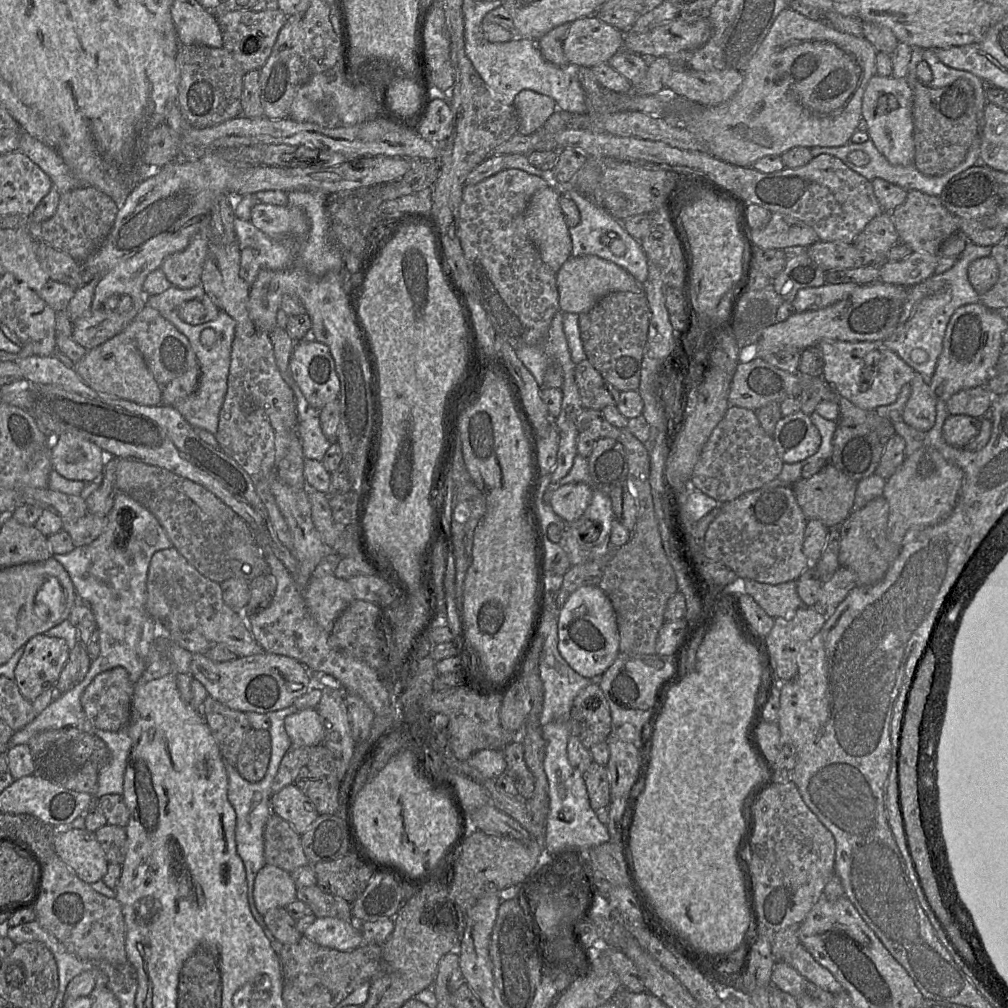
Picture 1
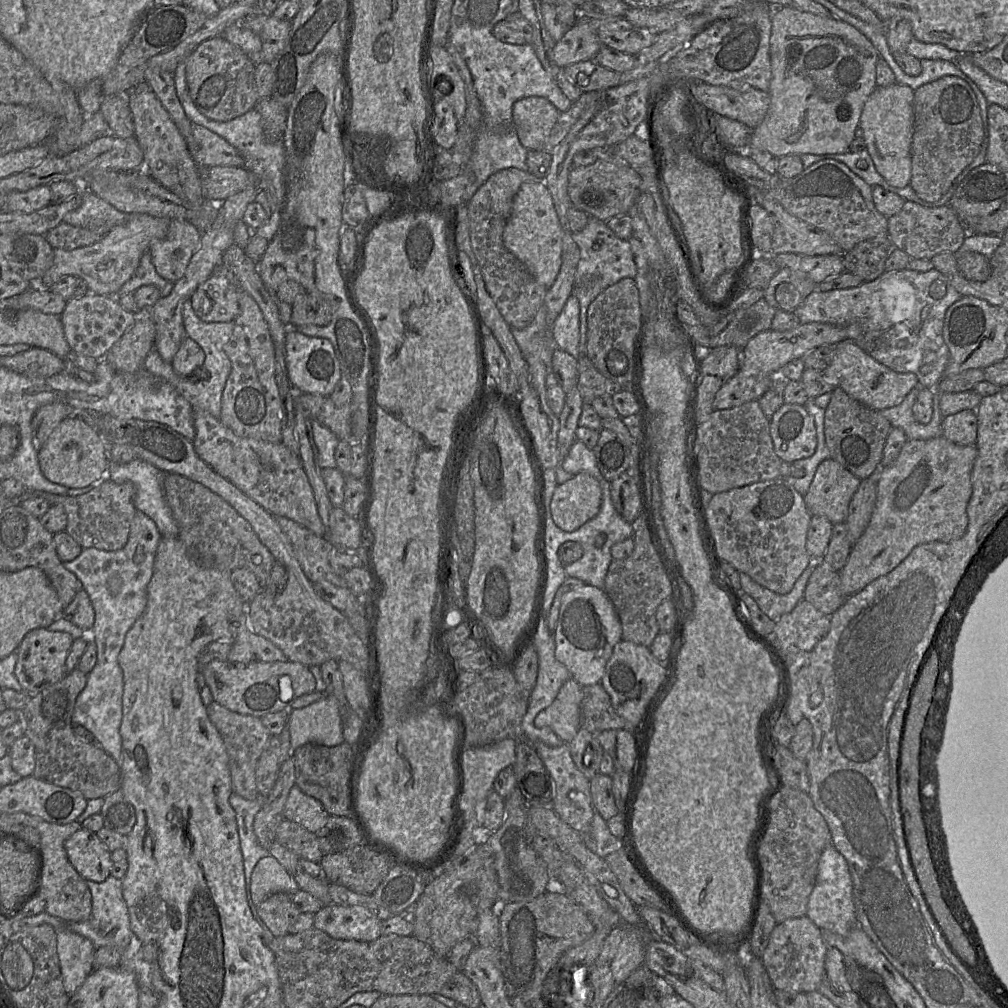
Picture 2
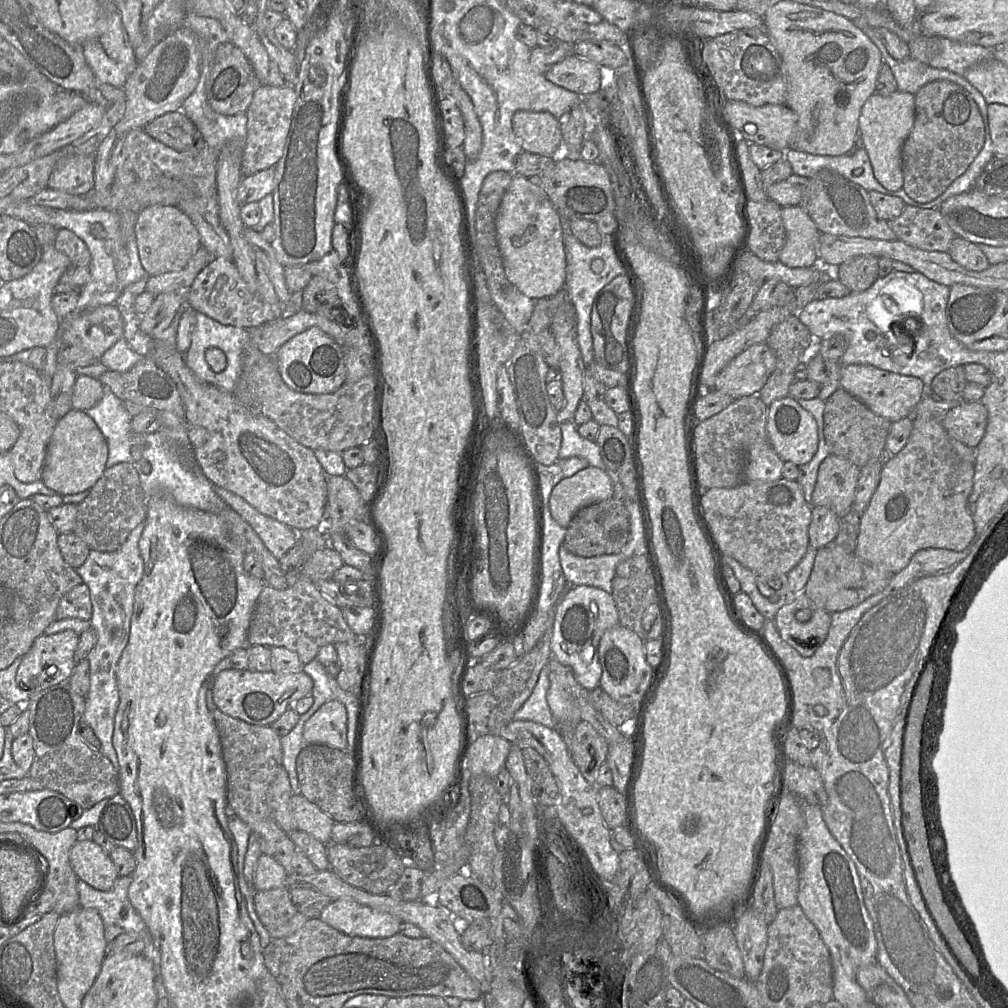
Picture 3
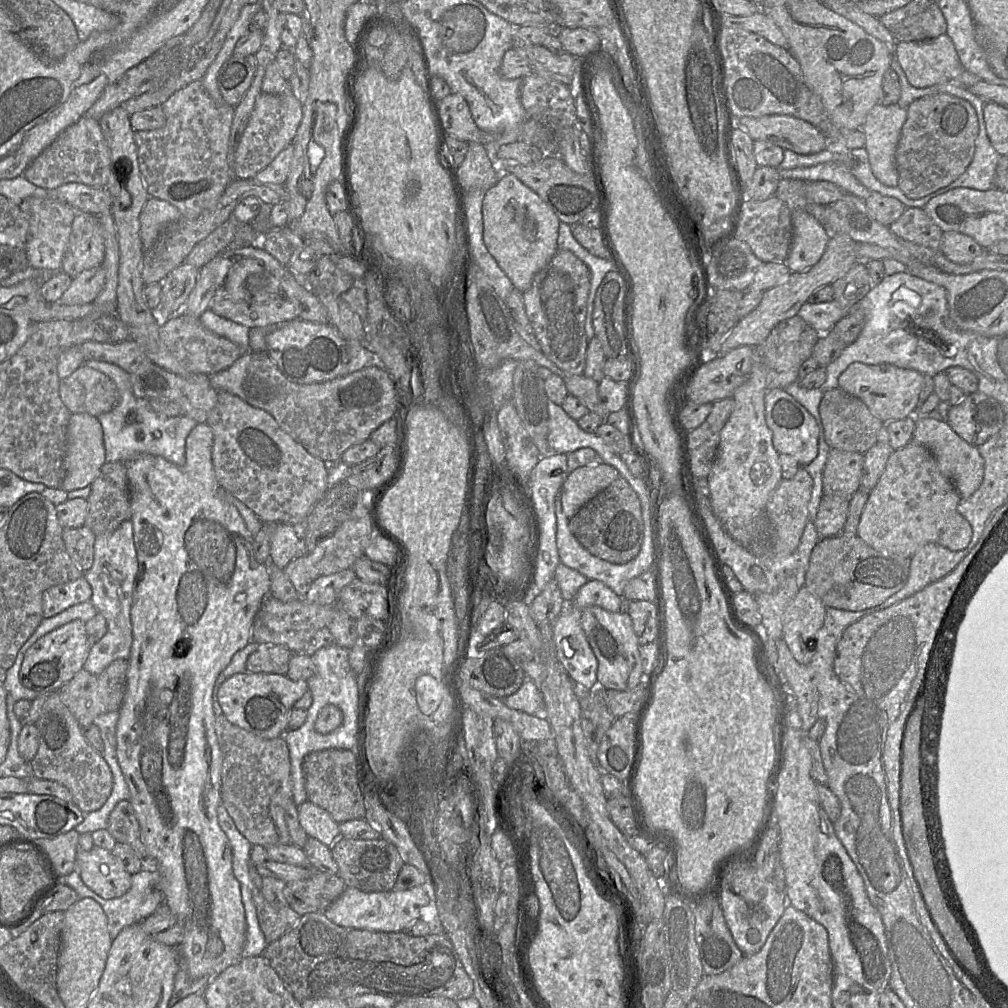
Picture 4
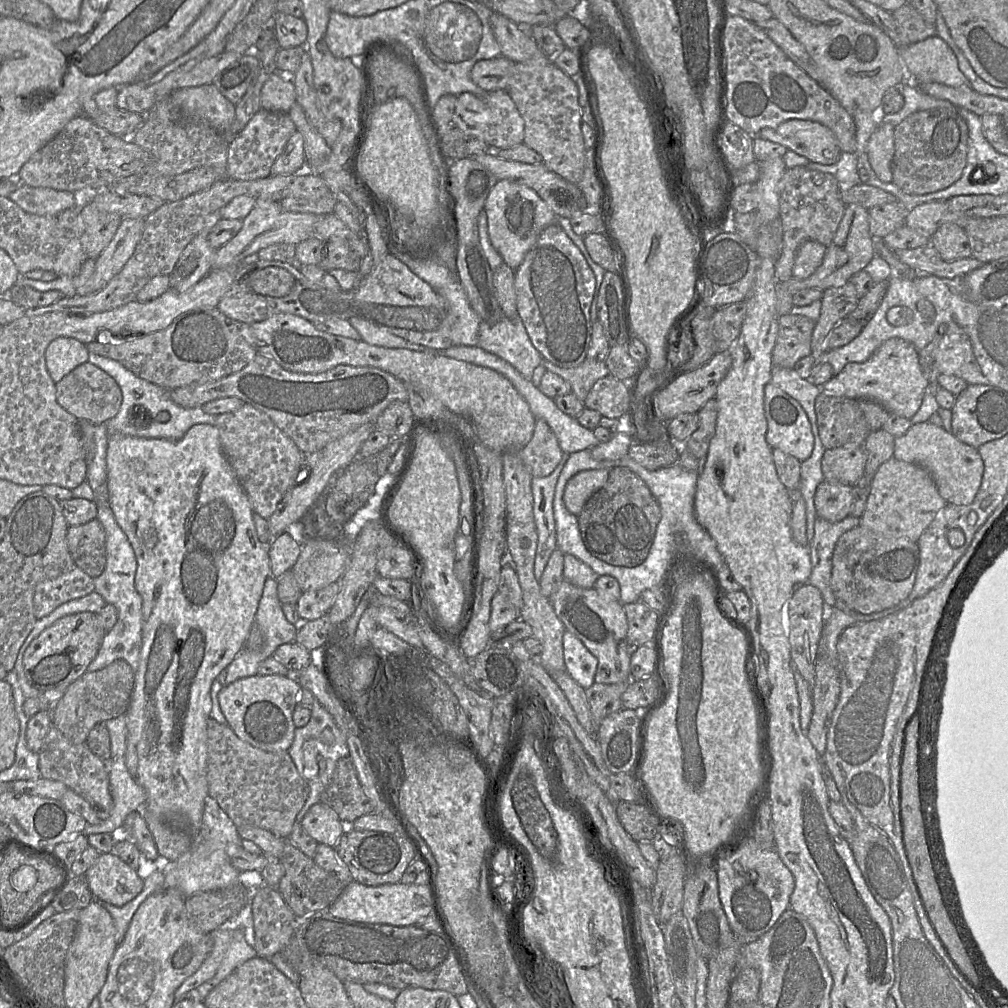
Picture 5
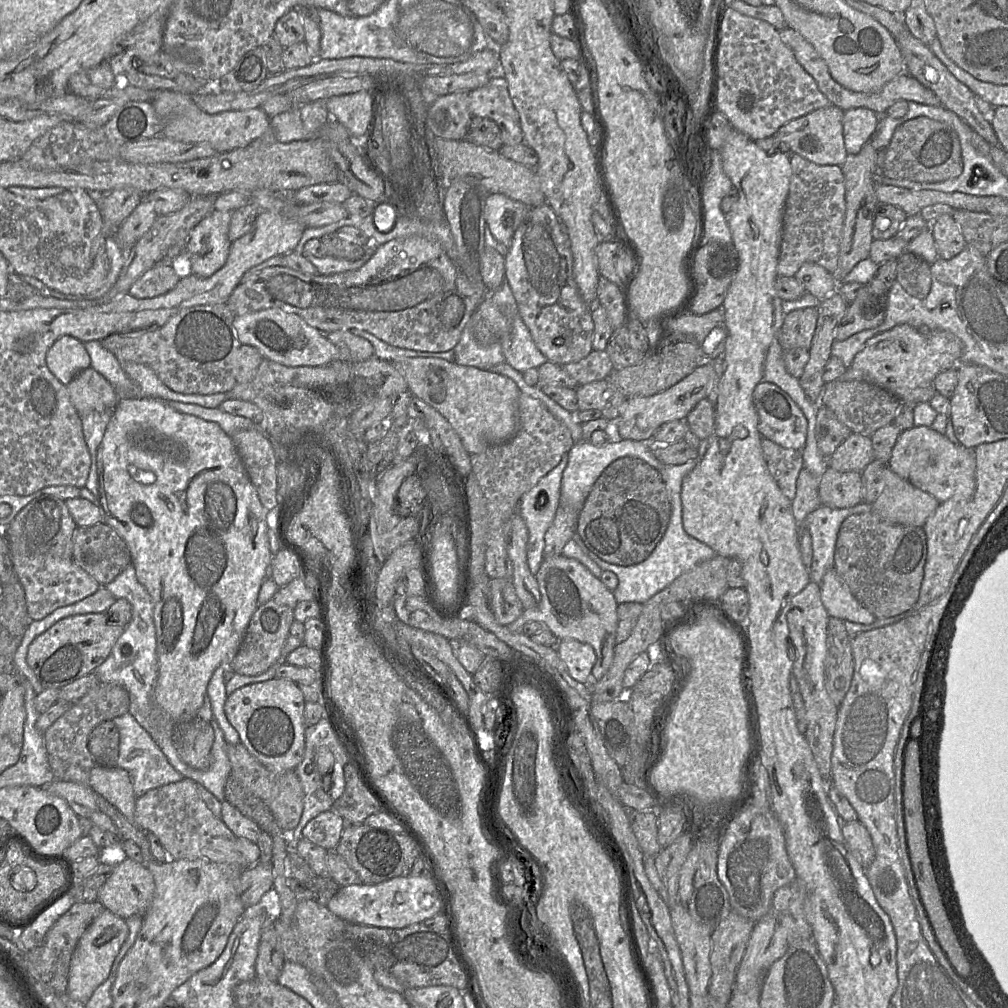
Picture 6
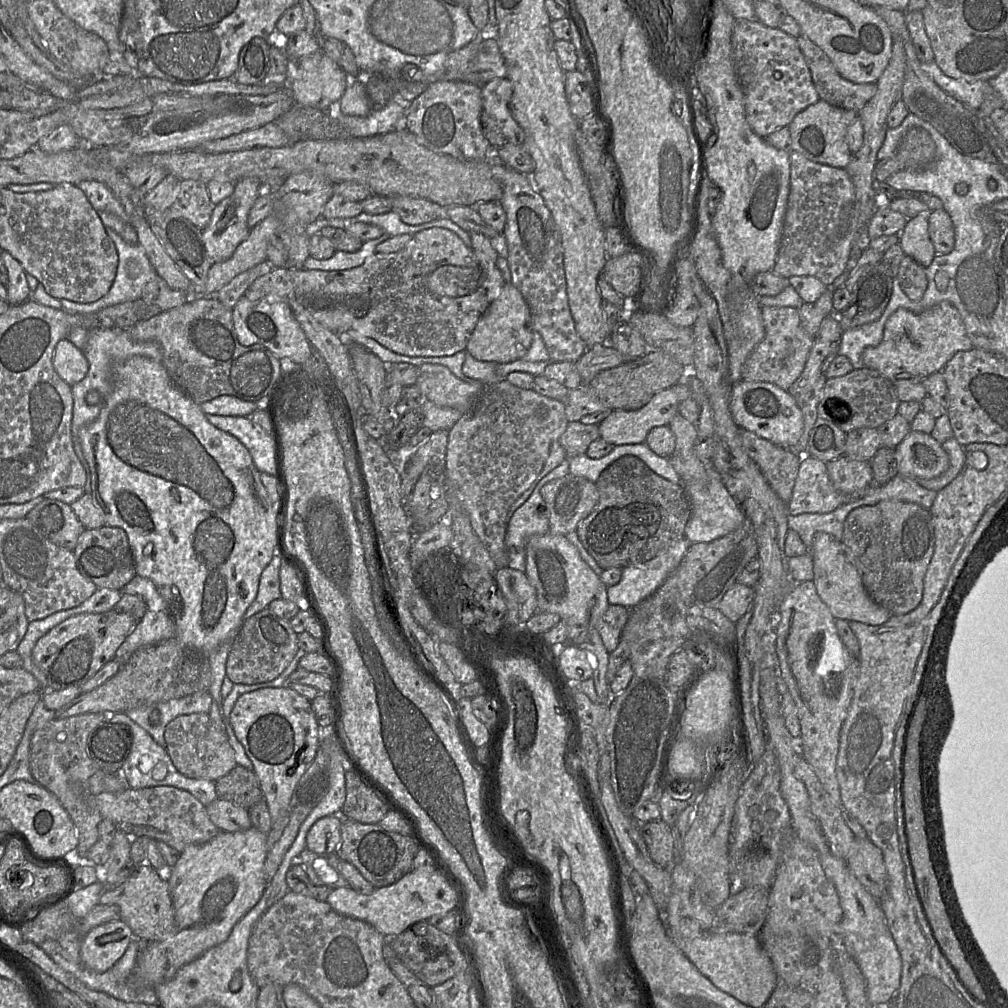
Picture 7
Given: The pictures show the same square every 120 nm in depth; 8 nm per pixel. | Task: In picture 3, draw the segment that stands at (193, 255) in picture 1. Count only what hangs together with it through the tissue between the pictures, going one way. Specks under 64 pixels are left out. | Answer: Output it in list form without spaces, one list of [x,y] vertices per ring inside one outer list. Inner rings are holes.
[[[152,205],[138,213],[135,234],[139,257],[149,276],[183,269],[202,246],[190,218],[178,206]]]

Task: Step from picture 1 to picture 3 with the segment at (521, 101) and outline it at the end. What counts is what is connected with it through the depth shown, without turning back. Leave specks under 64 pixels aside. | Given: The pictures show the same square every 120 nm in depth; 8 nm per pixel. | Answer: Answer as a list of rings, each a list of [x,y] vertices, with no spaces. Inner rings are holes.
[[[518,110],[513,115],[512,127],[526,152],[551,157],[562,141],[559,120],[549,112]]]

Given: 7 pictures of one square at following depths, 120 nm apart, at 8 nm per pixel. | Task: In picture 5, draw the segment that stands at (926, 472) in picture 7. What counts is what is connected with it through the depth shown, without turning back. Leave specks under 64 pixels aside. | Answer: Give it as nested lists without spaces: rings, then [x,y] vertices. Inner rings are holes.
[[[929,421],[912,424],[904,435],[896,437],[893,457],[925,468],[947,504],[971,504],[981,485],[984,464],[978,450],[959,441],[943,427],[933,425]]]

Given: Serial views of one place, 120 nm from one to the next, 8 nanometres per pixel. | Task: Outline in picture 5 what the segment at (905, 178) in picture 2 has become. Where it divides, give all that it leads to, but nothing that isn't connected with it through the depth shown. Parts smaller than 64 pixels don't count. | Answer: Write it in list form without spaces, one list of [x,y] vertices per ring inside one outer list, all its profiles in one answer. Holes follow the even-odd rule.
[[[882,123],[871,134],[866,153],[877,177],[883,182],[892,182],[892,160],[894,156],[894,130],[890,123]]]

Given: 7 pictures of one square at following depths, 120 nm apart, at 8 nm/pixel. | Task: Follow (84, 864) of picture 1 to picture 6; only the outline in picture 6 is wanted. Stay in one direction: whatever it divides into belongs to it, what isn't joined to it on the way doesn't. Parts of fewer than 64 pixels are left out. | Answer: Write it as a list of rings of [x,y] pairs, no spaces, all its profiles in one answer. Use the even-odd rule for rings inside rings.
[[[126,858],[115,866],[110,876],[98,891],[98,901],[113,914],[127,919],[134,914],[145,914],[155,892],[154,878],[142,864]]]

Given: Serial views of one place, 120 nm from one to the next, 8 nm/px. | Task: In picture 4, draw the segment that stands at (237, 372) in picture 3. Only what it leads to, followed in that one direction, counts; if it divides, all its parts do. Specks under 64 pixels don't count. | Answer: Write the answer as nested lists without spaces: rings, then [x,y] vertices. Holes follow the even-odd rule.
[[[210,309],[200,316],[200,321],[206,329],[230,340],[245,353],[250,351],[248,339],[250,329],[248,327],[223,318]]]

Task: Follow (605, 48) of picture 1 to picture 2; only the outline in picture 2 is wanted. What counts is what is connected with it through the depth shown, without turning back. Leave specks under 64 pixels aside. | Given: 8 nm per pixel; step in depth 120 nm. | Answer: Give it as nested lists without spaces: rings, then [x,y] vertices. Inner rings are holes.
[[[582,19],[554,44],[550,59],[557,66],[565,68],[580,61],[594,60],[601,47],[602,44],[588,24],[588,19]]]

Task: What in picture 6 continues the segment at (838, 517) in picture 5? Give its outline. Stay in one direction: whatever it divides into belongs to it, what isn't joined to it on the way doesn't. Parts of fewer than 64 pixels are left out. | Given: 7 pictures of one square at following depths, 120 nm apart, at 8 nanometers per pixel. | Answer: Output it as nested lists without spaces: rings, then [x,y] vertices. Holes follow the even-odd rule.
[[[828,467],[820,479],[818,493],[823,506],[854,507],[864,501],[861,472],[839,472]]]

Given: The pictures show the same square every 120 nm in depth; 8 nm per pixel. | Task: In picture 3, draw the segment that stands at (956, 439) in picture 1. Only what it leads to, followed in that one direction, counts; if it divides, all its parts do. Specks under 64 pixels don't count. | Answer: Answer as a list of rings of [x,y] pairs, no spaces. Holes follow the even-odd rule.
[[[967,401],[946,412],[940,423],[951,439],[976,448],[985,434],[987,422],[986,407],[980,401]]]

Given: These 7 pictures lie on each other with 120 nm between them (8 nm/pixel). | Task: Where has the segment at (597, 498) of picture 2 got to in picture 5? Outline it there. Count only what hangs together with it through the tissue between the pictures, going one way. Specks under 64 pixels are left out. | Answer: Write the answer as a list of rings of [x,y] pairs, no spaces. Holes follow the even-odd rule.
[[[611,469],[583,470],[572,476],[564,489],[563,501],[567,510],[579,515],[586,502],[607,482]]]

